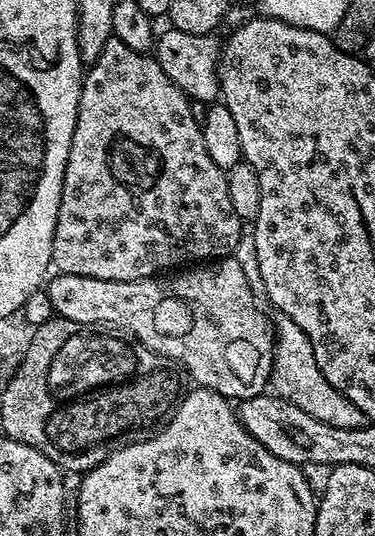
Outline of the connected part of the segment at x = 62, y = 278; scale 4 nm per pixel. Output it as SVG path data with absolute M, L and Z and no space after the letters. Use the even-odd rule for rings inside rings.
M228 257L214 261L204 262L202 265L192 266L190 269L179 269L174 273L164 274L162 277L152 277L150 279L138 279L137 281L101 281L97 277L81 277L80 275L56 274L46 284L45 292L50 310L60 319L83 323L86 327L99 329L116 329L124 327L128 336L134 337L138 342L144 343L146 347L151 347L157 353L165 357L176 360L184 372L189 376L192 384L208 387L210 391L216 391L219 395L232 401L242 401L247 398L257 397L268 390L271 378L271 366L273 365L273 353L275 352L275 333L271 325L268 312L263 312L259 308L259 303L255 300L255 291L251 288L251 283L247 280L247 271L238 263L238 258Z

